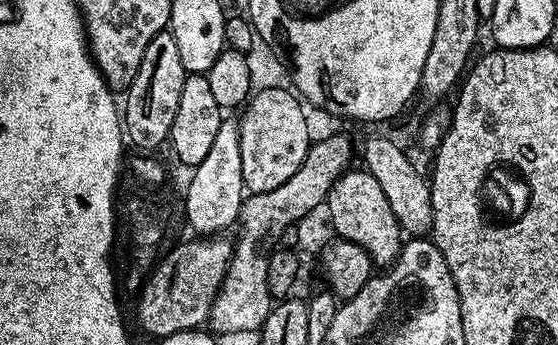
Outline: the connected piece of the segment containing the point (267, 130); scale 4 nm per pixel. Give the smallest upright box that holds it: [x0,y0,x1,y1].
[239,89,311,192]

